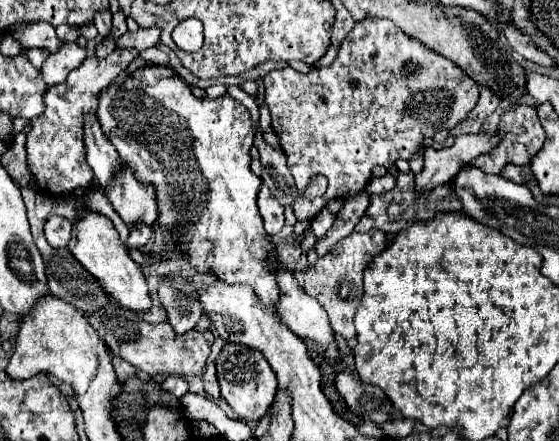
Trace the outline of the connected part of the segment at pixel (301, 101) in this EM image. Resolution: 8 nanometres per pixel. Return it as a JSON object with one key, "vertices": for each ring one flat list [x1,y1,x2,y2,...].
{"vertices":[[365,18,365,20,357,22,355,28,353,28,353,32,349,32,347,38,341,42,339,52,337,52,337,58,333,60,333,64,331,64,329,68,311,70,311,72,307,72,307,74,297,72,297,70,293,70,293,68,271,70,271,72,263,78,263,84,265,84,265,90,267,90,265,102,267,102,269,112,271,112,271,126,273,126,275,134,279,136,279,142,281,142,283,152,287,154,287,164,289,164,289,170,291,170,291,174,293,174,293,178,295,178,295,184,297,184,299,192,303,192,303,190,307,188,307,180,311,180,313,176,325,176,325,178,329,180,329,188,327,188,327,192,325,192,321,198,315,198,315,200,309,200,309,202,307,202,307,198,301,198,301,200,297,200,297,202,293,204,293,212,295,212,295,216,297,216,299,222,311,222,311,220,323,210,323,206,325,206,327,202,331,202,331,200,347,200,347,198,359,196,359,194,367,188,367,184,371,182,371,170,373,170,375,166,385,166,385,168,389,168,389,166,395,166,395,162,401,160,401,158,403,158,403,160,411,160,411,158,419,152,419,146,423,144,425,136,433,136,433,134,439,132,441,128,445,128,445,130,455,128,459,122,465,120,467,112,469,112,469,110,477,104,477,100,479,100,479,86,477,86,477,82,473,82,473,78,469,78,457,64,453,64,451,60,447,60,447,58,441,56,441,54,435,54,435,52,433,52,431,48,427,48,425,44,421,44,421,42,417,42,417,40,405,36,393,22,381,20,381,18]]}

